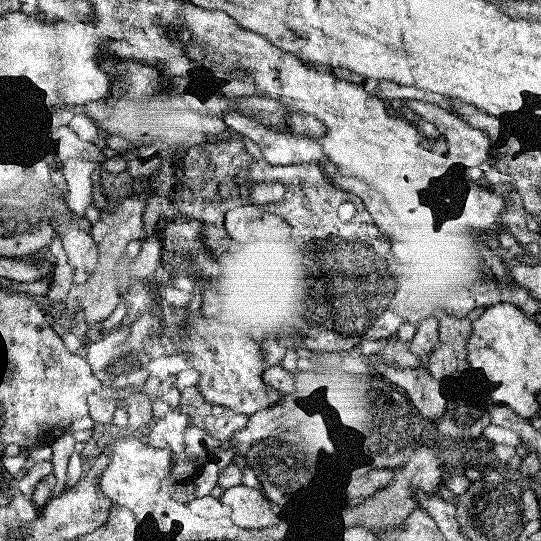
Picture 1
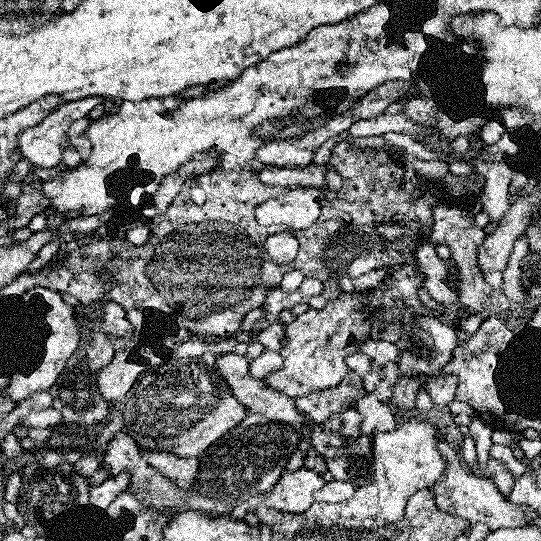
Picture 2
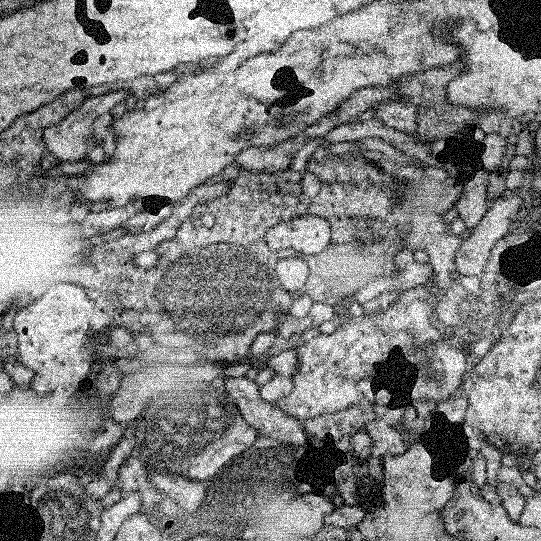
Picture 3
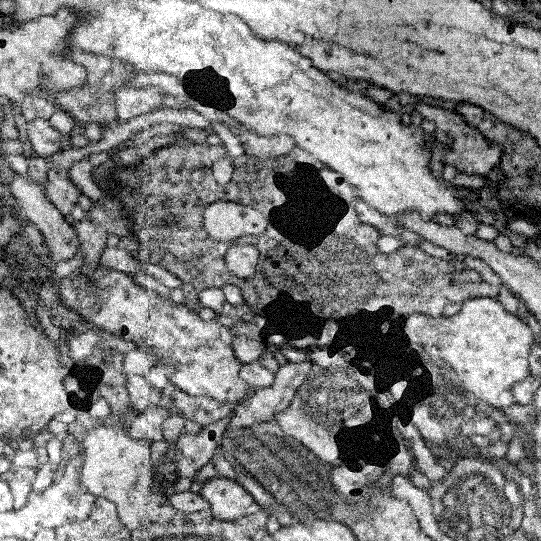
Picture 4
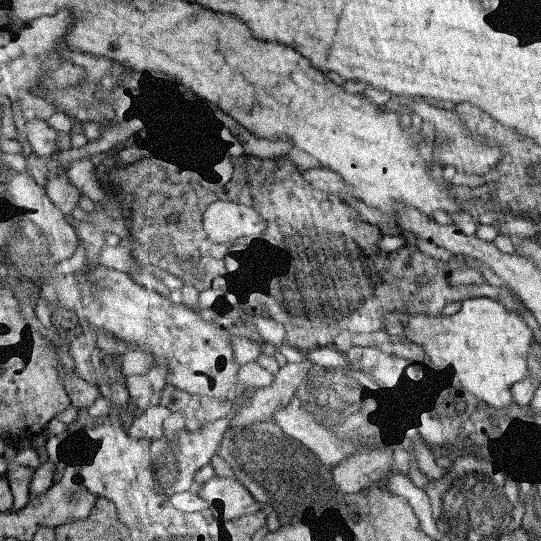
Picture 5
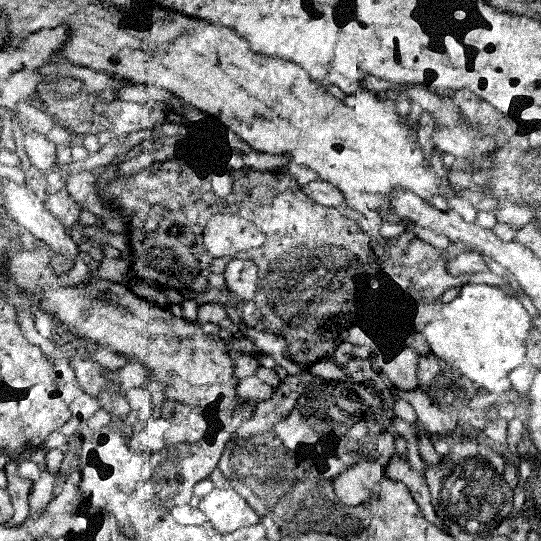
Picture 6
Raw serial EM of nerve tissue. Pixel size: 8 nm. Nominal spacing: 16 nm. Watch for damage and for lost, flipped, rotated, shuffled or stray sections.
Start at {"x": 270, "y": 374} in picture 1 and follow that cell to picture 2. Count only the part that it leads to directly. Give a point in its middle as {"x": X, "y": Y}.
{"x": 268, "y": 362}

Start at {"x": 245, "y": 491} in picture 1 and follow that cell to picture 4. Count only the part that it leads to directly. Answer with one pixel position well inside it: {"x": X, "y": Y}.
{"x": 230, "y": 501}

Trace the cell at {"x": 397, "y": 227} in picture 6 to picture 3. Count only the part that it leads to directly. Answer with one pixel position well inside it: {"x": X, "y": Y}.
{"x": 147, "y": 260}

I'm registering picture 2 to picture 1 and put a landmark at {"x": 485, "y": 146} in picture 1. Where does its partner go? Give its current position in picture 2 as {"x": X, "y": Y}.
{"x": 20, "y": 143}

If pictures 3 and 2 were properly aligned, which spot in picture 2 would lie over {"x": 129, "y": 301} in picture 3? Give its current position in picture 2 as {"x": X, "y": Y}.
{"x": 120, "y": 277}

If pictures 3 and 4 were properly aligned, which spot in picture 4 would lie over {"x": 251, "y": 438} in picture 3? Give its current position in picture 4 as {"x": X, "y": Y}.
{"x": 282, "y": 423}

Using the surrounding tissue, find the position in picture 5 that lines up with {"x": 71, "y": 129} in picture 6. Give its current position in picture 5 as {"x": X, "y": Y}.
{"x": 71, "y": 116}

